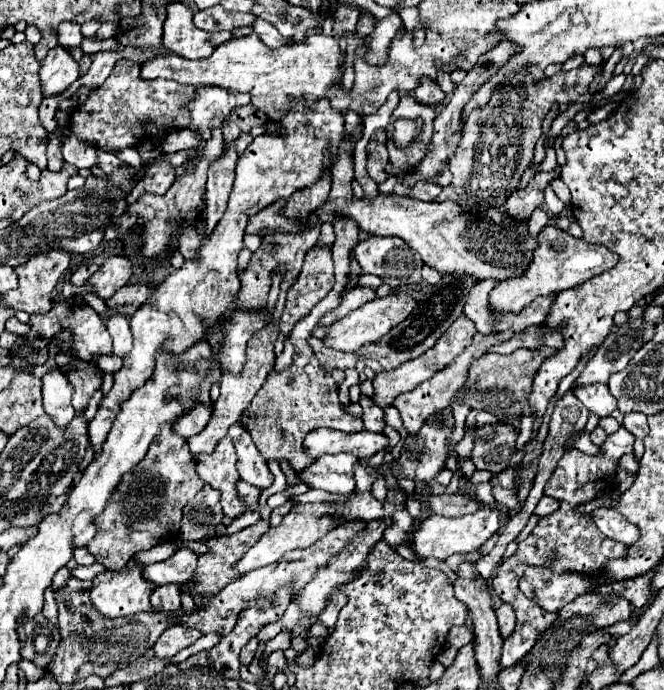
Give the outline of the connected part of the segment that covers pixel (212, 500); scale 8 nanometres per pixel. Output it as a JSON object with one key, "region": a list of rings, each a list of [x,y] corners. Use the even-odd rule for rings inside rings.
{"region":[[[203,486],[195,498],[185,506],[179,538],[181,540],[203,540],[215,536],[217,524],[223,520],[223,510],[219,504],[219,490]]]}

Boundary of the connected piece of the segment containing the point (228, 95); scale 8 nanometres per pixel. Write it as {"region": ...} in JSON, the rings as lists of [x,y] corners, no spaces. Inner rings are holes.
{"region":[[[217,86],[199,88],[195,100],[191,102],[191,130],[197,130],[205,140],[213,128],[221,128],[229,114],[243,104],[249,104],[249,94],[235,94],[231,90],[223,90]]]}

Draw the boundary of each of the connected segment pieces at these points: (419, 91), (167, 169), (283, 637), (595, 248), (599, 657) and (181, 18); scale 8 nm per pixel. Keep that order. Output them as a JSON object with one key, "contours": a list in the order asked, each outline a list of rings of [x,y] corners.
{"contours":[[[[423,76],[419,80],[419,86],[413,90],[413,96],[421,102],[421,104],[437,104],[445,98],[445,92],[439,88],[439,84],[427,76]]],[[[153,164],[151,168],[147,168],[145,178],[141,182],[137,182],[137,186],[127,196],[127,204],[135,204],[139,200],[139,196],[143,196],[143,194],[163,196],[171,188],[173,182],[175,182],[175,172],[173,172],[171,164]]],[[[287,630],[279,632],[273,640],[267,642],[267,646],[265,646],[265,656],[267,656],[269,652],[273,652],[273,650],[287,650],[287,648],[291,646],[291,638],[293,638],[293,636],[291,636]]],[[[545,226],[539,236],[537,236],[537,248],[533,252],[531,264],[525,268],[525,272],[517,278],[507,278],[501,280],[489,294],[489,306],[495,314],[519,314],[529,302],[533,302],[535,296],[547,296],[547,294],[557,294],[561,290],[573,288],[605,270],[615,266],[617,254],[613,254],[609,248],[599,246],[599,244],[589,244],[581,238],[571,236],[569,232],[555,228],[555,226]]],[[[615,636],[607,642],[607,644],[603,644],[603,646],[599,646],[597,650],[595,650],[595,654],[593,654],[593,660],[597,660],[597,664],[599,666],[609,666],[609,664],[613,664],[613,660],[609,658],[609,648],[611,646],[615,646]]],[[[173,2],[163,26],[163,46],[189,60],[207,58],[219,44],[231,40],[231,32],[207,32],[193,24],[193,10],[183,2]]]]}

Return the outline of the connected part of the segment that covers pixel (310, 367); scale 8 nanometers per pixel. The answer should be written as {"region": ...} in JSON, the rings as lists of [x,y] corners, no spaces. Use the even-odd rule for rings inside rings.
{"region":[[[343,218],[343,222],[335,222],[333,228],[335,228],[335,234],[337,234],[337,238],[331,246],[333,262],[335,262],[335,286],[291,332],[289,340],[295,346],[293,364],[283,372],[271,372],[269,374],[267,382],[261,386],[259,394],[255,394],[251,406],[243,412],[243,418],[241,418],[241,424],[247,428],[247,432],[251,434],[257,450],[263,454],[265,460],[285,458],[285,460],[289,460],[289,464],[295,470],[303,470],[313,462],[313,458],[307,456],[303,446],[301,446],[307,432],[321,428],[321,426],[337,428],[337,430],[343,430],[343,432],[363,430],[361,418],[355,418],[355,416],[345,414],[341,410],[341,402],[337,398],[337,384],[335,384],[333,376],[319,364],[319,360],[317,360],[317,356],[315,356],[315,352],[311,350],[311,344],[309,344],[313,330],[319,326],[319,320],[329,310],[335,310],[341,304],[343,290],[345,290],[345,284],[347,284],[347,272],[349,272],[349,266],[351,266],[351,250],[359,244],[359,226],[355,226],[355,222],[347,222],[347,218]]]}

